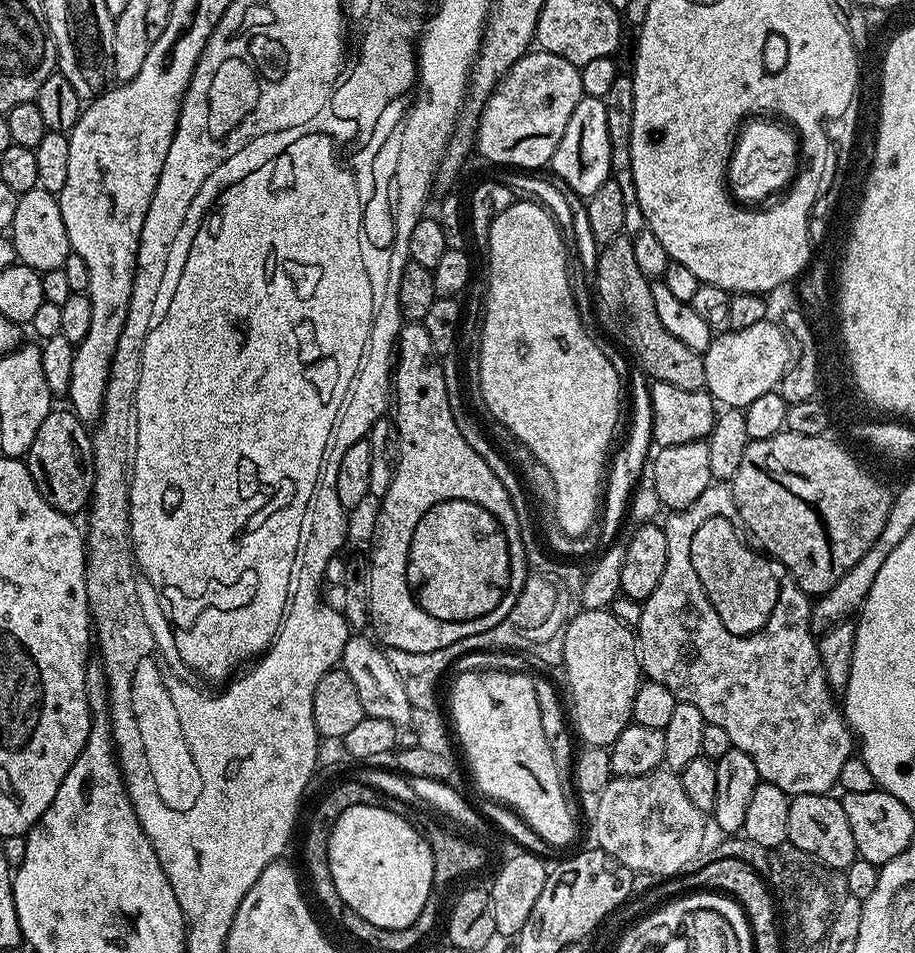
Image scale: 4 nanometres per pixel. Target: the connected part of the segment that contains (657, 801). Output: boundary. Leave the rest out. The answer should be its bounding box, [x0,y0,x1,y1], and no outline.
[592,766,706,878]

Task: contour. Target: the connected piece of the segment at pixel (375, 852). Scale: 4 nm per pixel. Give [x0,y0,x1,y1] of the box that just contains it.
[328,806,434,926]

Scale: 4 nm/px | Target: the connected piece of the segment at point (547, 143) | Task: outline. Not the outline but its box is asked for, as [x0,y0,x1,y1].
[475,50,583,170]

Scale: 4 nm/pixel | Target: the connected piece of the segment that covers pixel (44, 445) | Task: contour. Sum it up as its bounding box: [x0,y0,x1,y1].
[26,410,94,488]

